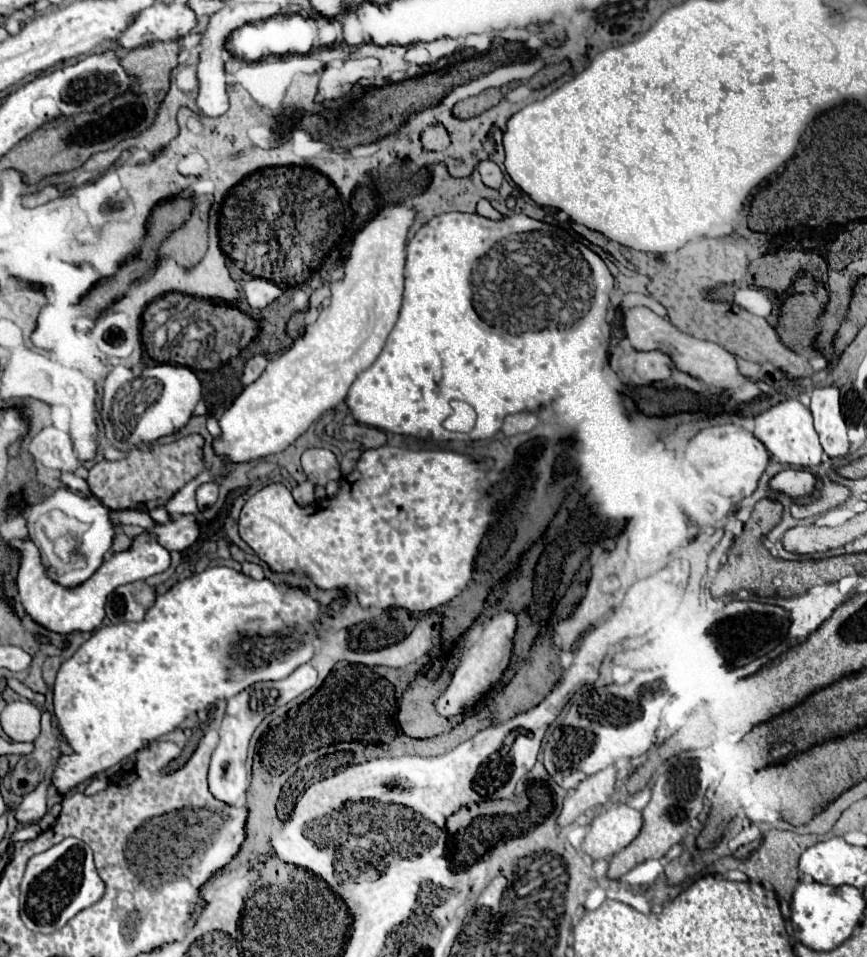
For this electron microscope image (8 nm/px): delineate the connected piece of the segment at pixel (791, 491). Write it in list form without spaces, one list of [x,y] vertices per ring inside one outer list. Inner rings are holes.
[[[783,469],[779,471],[775,477],[771,477],[769,481],[769,487],[773,491],[779,491],[787,497],[795,497],[795,499],[801,499],[801,497],[809,497],[815,489],[815,475],[811,471],[805,471],[805,469]]]

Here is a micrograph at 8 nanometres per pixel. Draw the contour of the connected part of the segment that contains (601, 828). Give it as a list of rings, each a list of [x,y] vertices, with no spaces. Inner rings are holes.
[[[613,805],[593,819],[591,829],[579,849],[593,861],[609,859],[639,835],[641,823],[639,811],[627,805]]]

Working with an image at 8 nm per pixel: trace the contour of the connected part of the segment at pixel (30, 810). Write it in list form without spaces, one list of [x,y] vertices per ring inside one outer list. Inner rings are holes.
[[[43,781],[35,791],[31,791],[29,795],[23,797],[21,805],[15,811],[15,819],[21,825],[27,823],[39,823],[39,819],[47,813],[47,805],[45,805],[45,795],[47,795],[47,781]]]

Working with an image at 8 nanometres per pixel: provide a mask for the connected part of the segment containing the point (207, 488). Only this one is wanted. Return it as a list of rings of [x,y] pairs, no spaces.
[[[207,483],[207,485],[201,485],[197,489],[197,505],[199,509],[205,509],[205,507],[211,507],[215,501],[217,501],[217,485],[215,483]]]

